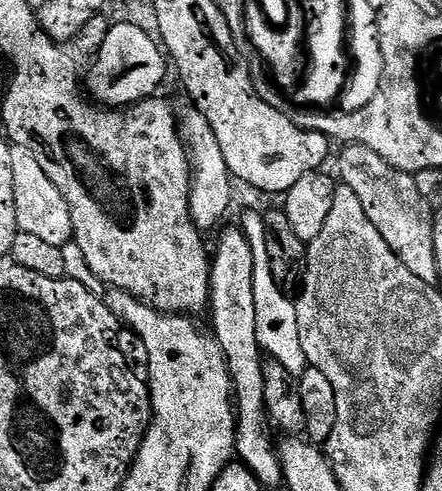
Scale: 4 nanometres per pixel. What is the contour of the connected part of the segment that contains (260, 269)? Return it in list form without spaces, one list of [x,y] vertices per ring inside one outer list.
[[[258,211],[248,212],[242,223],[244,235],[253,248],[254,262],[254,301],[257,311],[257,338],[261,348],[271,359],[277,360],[294,377],[300,377],[308,367],[306,354],[302,354],[302,338],[298,338],[298,314],[295,303],[290,299],[283,287],[276,283],[270,270],[270,254],[266,254],[266,226],[263,215]]]

